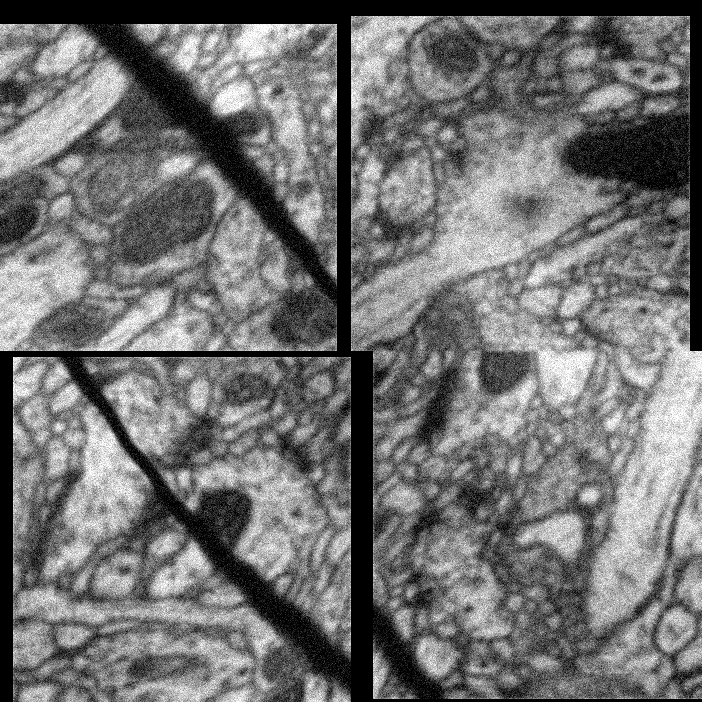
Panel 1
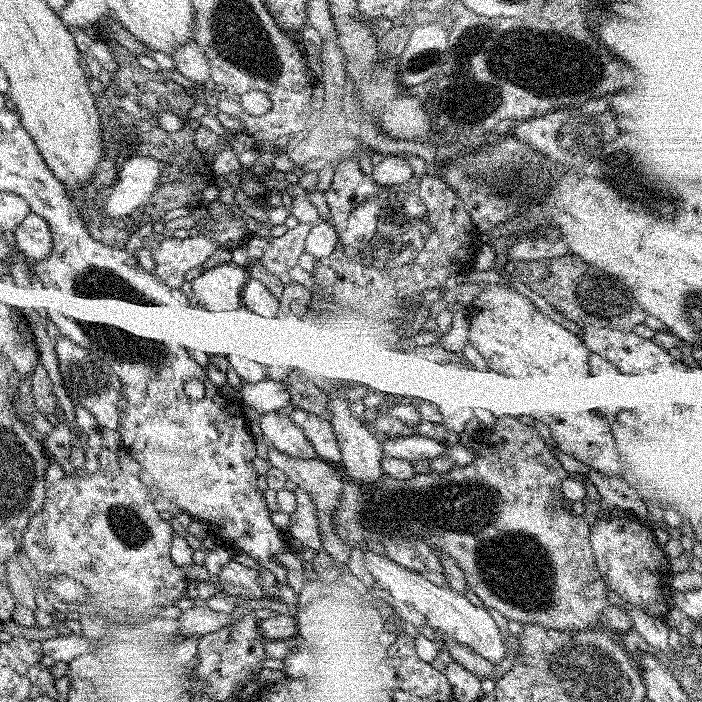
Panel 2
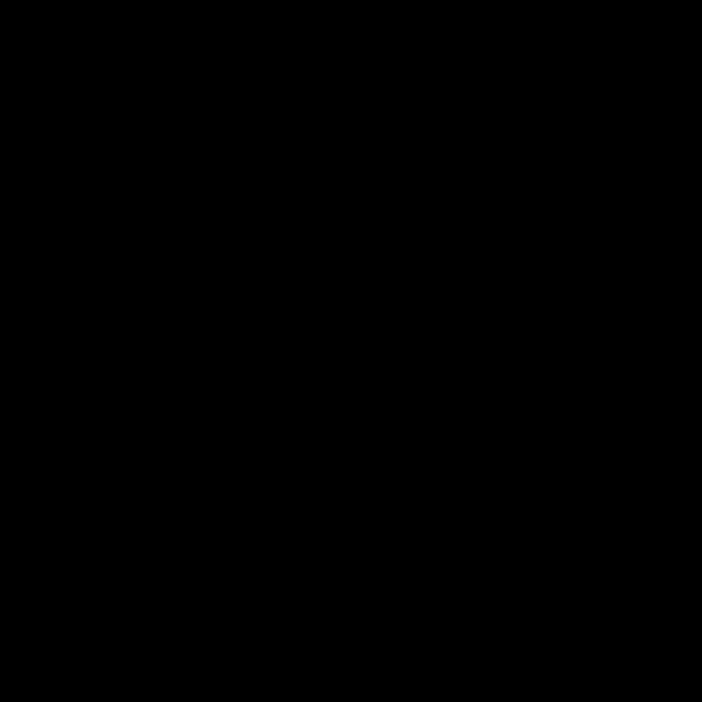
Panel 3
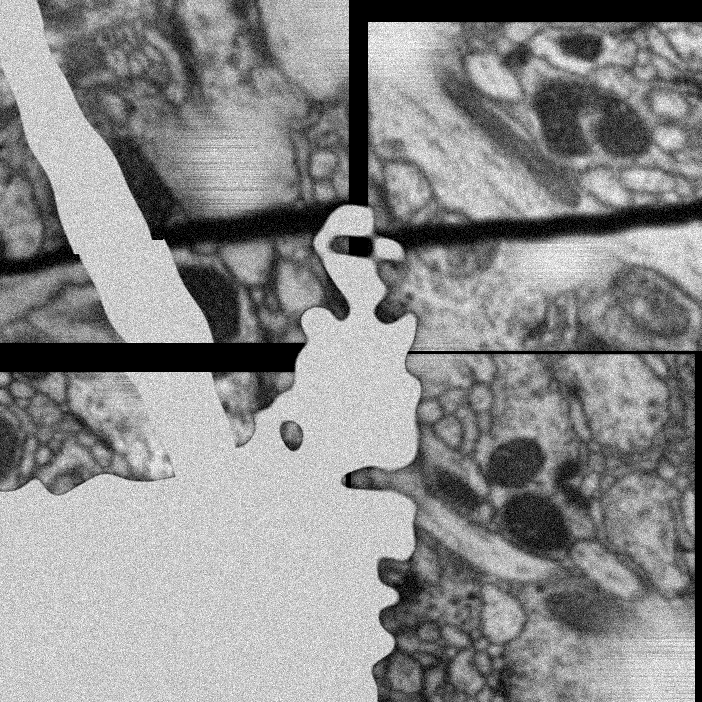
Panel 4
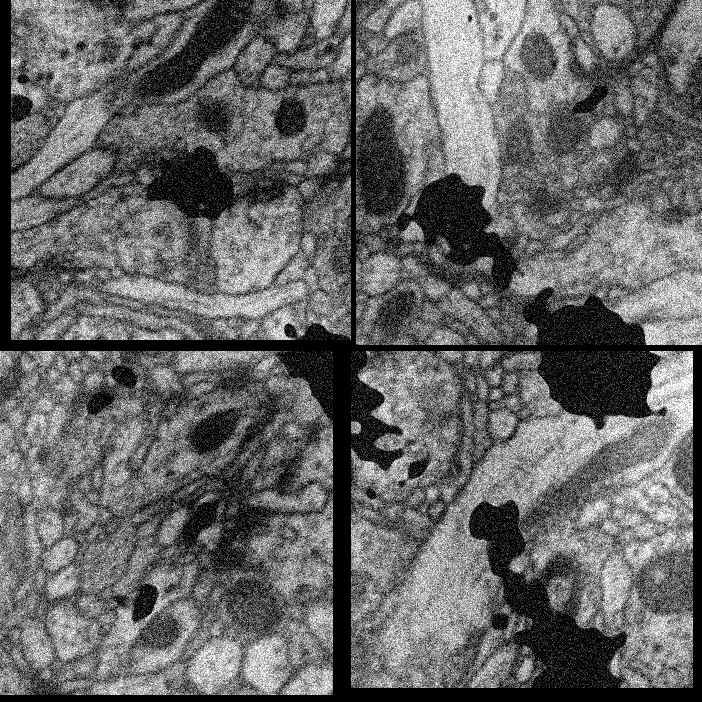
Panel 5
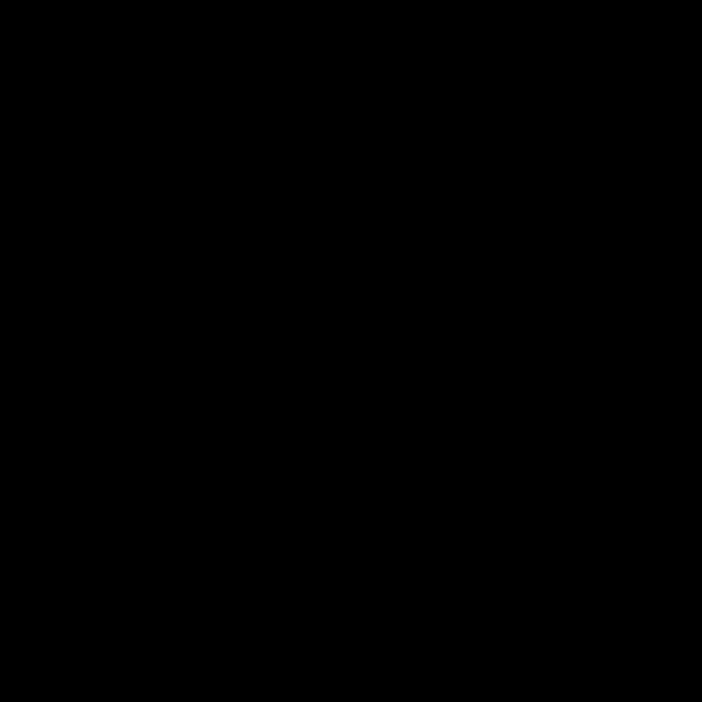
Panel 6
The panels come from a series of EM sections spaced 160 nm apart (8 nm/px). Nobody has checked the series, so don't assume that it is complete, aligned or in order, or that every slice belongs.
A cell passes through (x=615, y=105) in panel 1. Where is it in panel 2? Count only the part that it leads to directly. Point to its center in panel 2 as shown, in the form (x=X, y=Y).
(x=413, y=448)

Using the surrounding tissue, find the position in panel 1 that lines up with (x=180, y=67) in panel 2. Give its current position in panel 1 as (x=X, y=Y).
(x=554, y=401)

